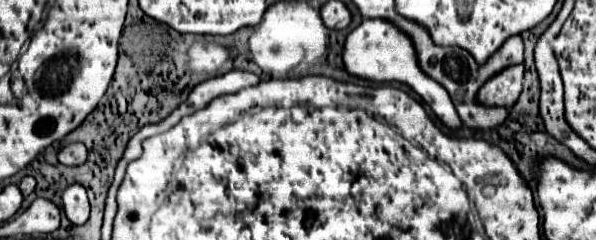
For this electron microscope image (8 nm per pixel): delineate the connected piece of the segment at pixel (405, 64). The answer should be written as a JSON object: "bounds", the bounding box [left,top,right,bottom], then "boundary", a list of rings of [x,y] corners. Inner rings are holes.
{"bounds":[344,18,462,128],"boundary":[[[382,18],[364,20],[358,28],[354,28],[344,44],[344,66],[350,74],[376,80],[376,82],[404,82],[408,84],[416,94],[420,94],[434,110],[434,114],[450,128],[460,128],[462,120],[458,118],[458,112],[454,110],[454,104],[450,102],[450,96],[446,88],[428,74],[422,74],[422,68],[418,66],[418,54],[414,54],[414,42],[410,42],[408,34],[402,34],[396,26],[390,26],[390,22],[382,22]]]}

